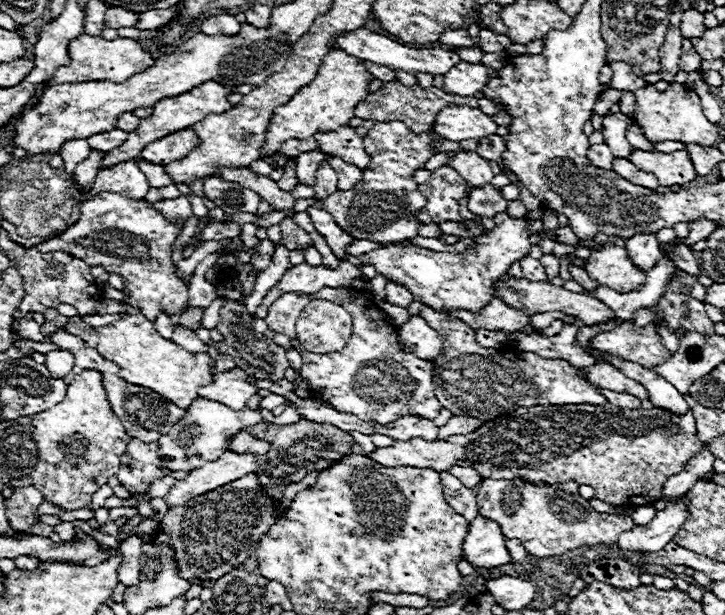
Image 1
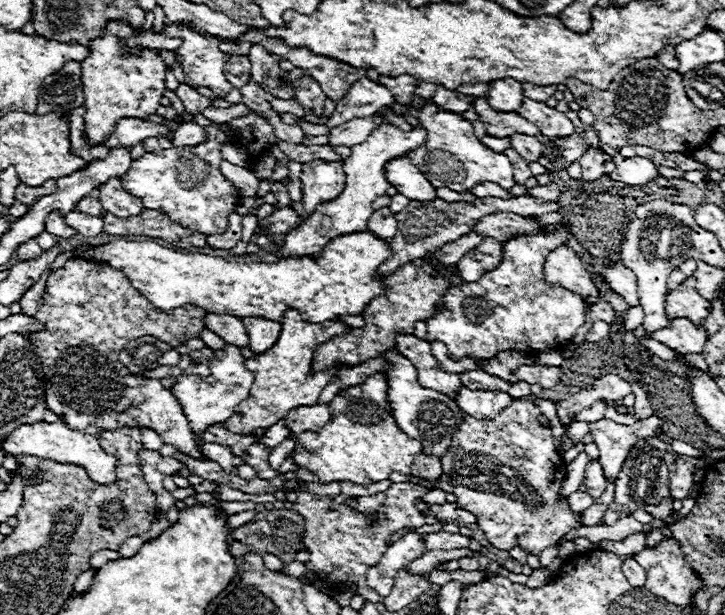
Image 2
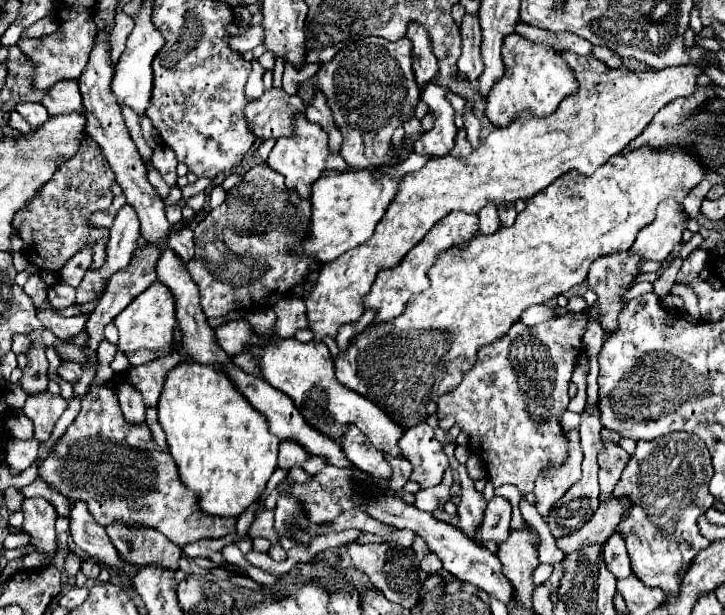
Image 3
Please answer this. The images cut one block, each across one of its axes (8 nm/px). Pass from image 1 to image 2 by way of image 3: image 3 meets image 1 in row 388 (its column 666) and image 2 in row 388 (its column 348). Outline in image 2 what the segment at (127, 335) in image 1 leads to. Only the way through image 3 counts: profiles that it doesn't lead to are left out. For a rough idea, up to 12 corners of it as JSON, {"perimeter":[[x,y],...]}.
{"perimeter":[[376,372],[340,390],[292,460],[322,484],[410,474],[422,444],[396,426]]}

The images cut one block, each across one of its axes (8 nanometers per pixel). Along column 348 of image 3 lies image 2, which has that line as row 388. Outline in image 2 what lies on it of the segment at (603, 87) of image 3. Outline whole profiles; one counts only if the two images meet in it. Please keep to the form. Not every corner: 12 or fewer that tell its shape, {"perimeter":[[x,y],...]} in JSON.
{"perimeter":[[284,312],[280,344],[248,358],[252,392],[224,426],[252,434],[314,406],[338,368],[312,352],[348,332]]}

